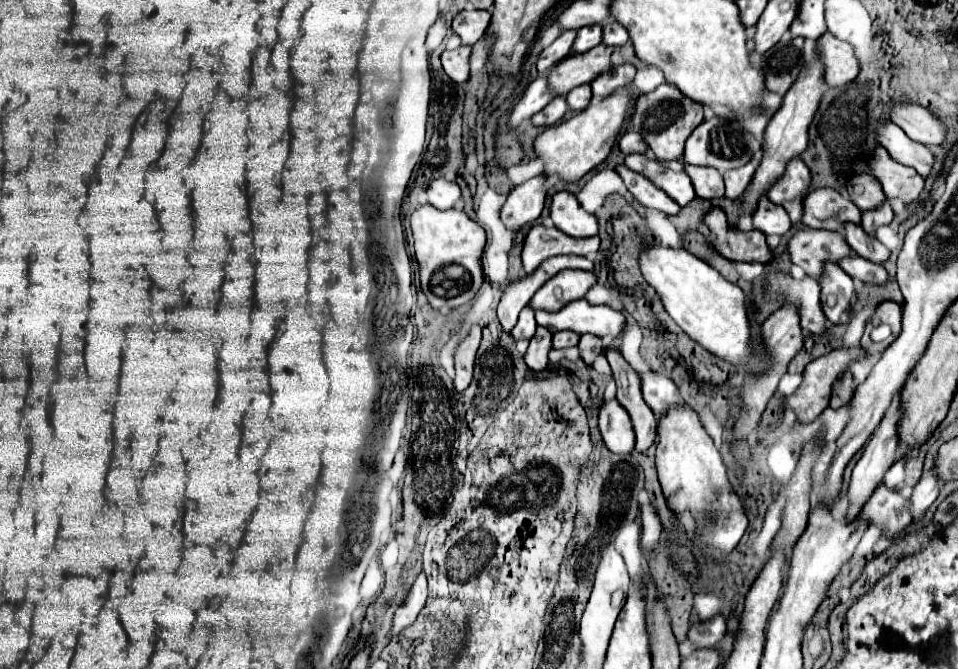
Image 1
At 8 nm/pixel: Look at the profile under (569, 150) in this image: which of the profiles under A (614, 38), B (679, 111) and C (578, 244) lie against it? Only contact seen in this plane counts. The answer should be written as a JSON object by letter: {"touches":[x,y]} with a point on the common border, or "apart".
{"A":"apart","B":{"touches":[633,112]},"C":"apart"}

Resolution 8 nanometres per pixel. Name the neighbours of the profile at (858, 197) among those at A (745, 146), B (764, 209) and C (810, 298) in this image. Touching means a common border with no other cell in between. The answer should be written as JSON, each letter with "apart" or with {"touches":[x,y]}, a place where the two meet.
{"A":"apart","B":"apart","C":"apart"}

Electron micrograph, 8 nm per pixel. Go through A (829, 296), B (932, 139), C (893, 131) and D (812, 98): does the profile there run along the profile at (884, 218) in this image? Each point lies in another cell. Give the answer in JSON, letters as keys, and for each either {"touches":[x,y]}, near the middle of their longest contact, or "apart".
{"A":"apart","B":"apart","C":"apart","D":"apart"}

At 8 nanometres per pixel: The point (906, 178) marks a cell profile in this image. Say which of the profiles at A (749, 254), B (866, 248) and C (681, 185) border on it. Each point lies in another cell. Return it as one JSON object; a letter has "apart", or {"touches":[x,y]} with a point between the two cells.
{"A":"apart","B":"apart","C":"apart"}

